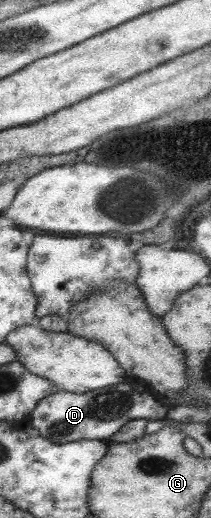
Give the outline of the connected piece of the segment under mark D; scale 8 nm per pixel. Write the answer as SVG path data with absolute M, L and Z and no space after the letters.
M120 383L85 393L58 390L53 395L44 397L27 418L41 437L61 445L77 440L102 441L117 434L129 420L163 420L167 411L167 406L156 403L147 392L137 393L131 385Z

